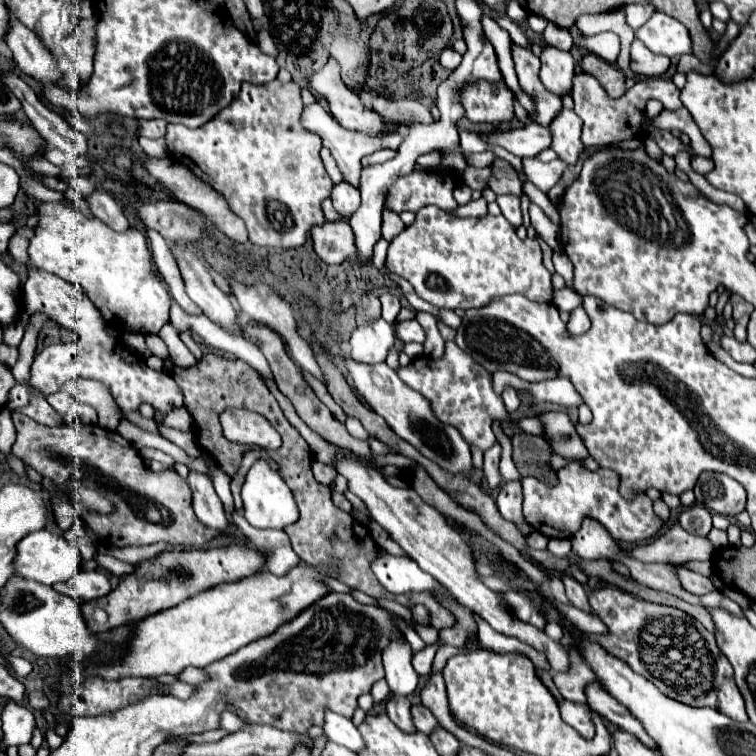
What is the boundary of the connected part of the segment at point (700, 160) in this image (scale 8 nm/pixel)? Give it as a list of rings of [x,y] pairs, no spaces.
[[[695,156],[695,160],[691,160],[691,168],[697,174],[705,176],[705,174],[709,174],[713,170],[713,160],[711,158],[703,158],[703,156]]]

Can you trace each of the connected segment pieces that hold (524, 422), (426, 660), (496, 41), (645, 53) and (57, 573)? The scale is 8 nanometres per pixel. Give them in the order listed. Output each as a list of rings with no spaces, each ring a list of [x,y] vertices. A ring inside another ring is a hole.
[[[526,417],[516,421],[519,428],[529,434],[536,435],[539,437],[543,436],[543,425],[534,417]]]
[[[425,646],[425,650],[421,650],[421,652],[417,652],[417,654],[413,656],[413,668],[415,668],[415,672],[417,672],[419,676],[427,676],[427,674],[429,674],[431,662],[433,662],[433,656],[435,656],[437,648],[439,648],[439,646]]]
[[[489,14],[483,16],[481,20],[481,26],[483,26],[483,32],[487,36],[487,40],[493,44],[495,52],[497,52],[497,60],[499,60],[499,68],[503,72],[503,80],[507,86],[511,86],[511,90],[515,92],[519,103],[523,106],[526,112],[534,112],[534,104],[532,100],[527,96],[519,86],[517,82],[517,74],[513,70],[513,60],[511,60],[511,38],[507,34],[507,30],[503,30]]]
[[[635,40],[631,46],[631,70],[643,76],[661,76],[669,68],[669,58],[653,54],[643,42]]]
[[[39,530],[31,532],[17,544],[17,558],[15,558],[15,570],[19,576],[35,580],[45,586],[53,586],[57,582],[69,582],[73,574],[79,570],[83,558],[75,546],[71,546],[59,532]]]

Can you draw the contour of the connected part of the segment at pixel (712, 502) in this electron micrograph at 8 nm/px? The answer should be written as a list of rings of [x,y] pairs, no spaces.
[[[703,472],[695,484],[697,504],[721,516],[737,516],[745,510],[745,488],[727,474]]]

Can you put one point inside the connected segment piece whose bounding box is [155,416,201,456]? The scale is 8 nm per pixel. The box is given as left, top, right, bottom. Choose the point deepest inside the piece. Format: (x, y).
(186, 440)

